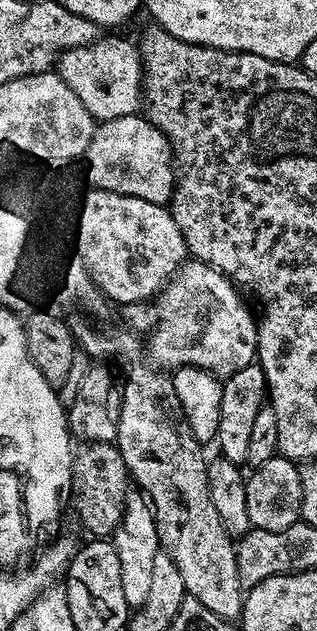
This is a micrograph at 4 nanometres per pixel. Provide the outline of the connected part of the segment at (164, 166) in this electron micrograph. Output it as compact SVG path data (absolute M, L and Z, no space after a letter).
M137 113L117 119L103 120L97 126L94 137L90 141L86 152L87 159L88 177L95 190L122 193L130 197L142 197L142 201L150 201L151 203L171 204L178 178L178 168L172 154L172 143L143 114Z

